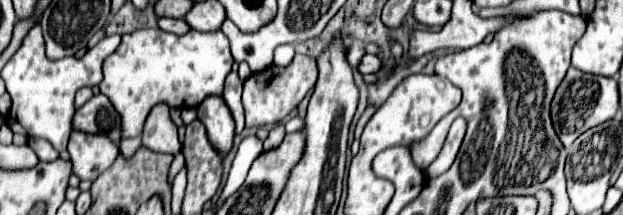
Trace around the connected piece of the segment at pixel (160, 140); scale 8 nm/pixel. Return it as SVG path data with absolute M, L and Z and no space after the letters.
M158 104L144 126L142 132L142 146L160 154L178 154L180 152L180 140L178 140L178 128L170 118L168 106Z

